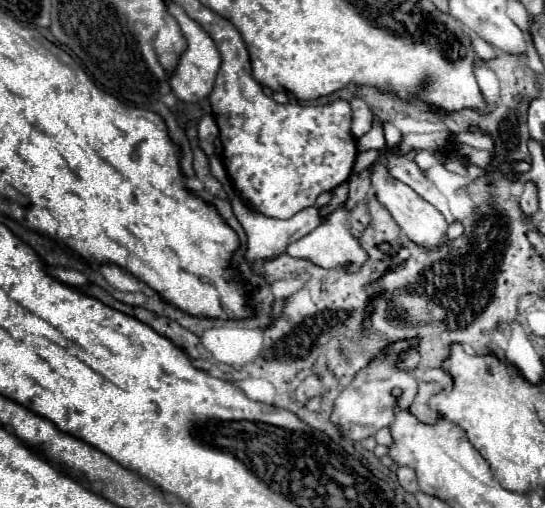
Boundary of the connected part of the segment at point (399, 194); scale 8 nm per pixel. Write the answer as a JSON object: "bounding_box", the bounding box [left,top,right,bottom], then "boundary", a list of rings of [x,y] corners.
{"bounding_box":[369,160,447,246],"boundary":[[[375,160],[371,166],[369,166],[369,174],[371,174],[371,186],[375,190],[375,196],[377,200],[381,202],[381,206],[385,206],[389,210],[389,214],[393,216],[393,220],[401,226],[401,230],[405,232],[405,236],[409,240],[413,240],[415,244],[423,244],[423,246],[439,246],[443,242],[443,236],[445,236],[445,230],[447,230],[447,220],[443,218],[443,214],[433,208],[429,202],[425,202],[413,188],[409,188],[407,184],[395,180],[385,164],[381,160]]]}

